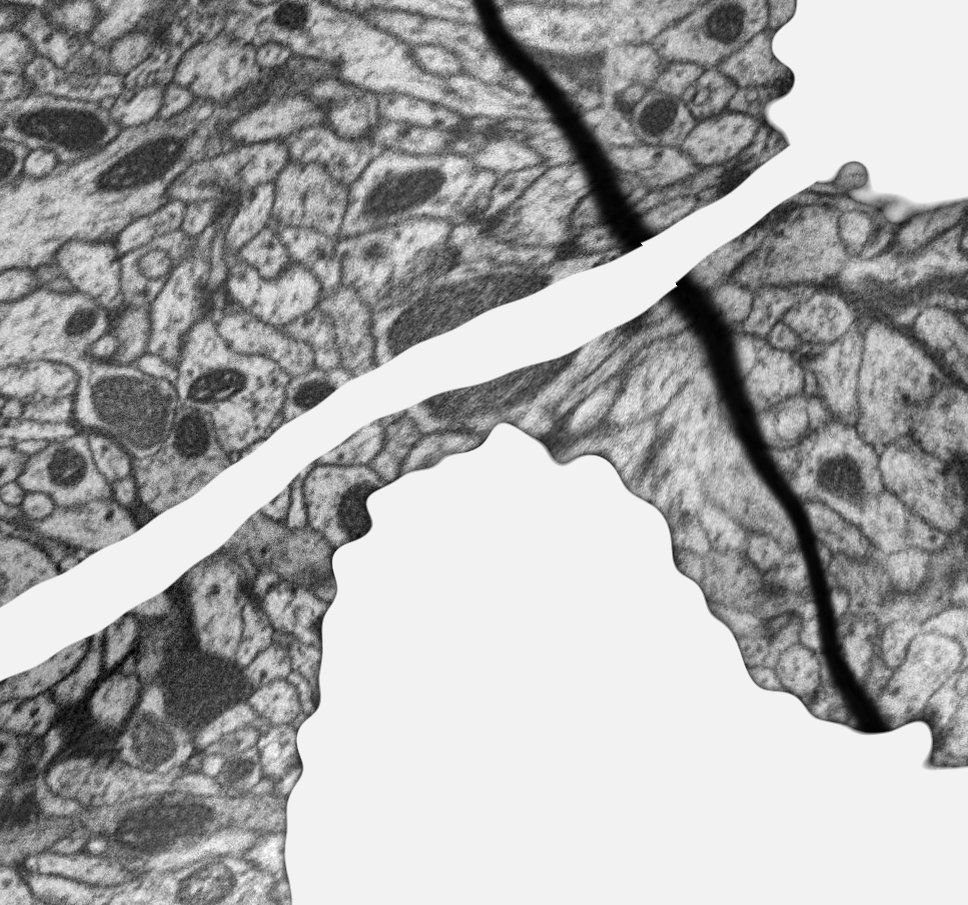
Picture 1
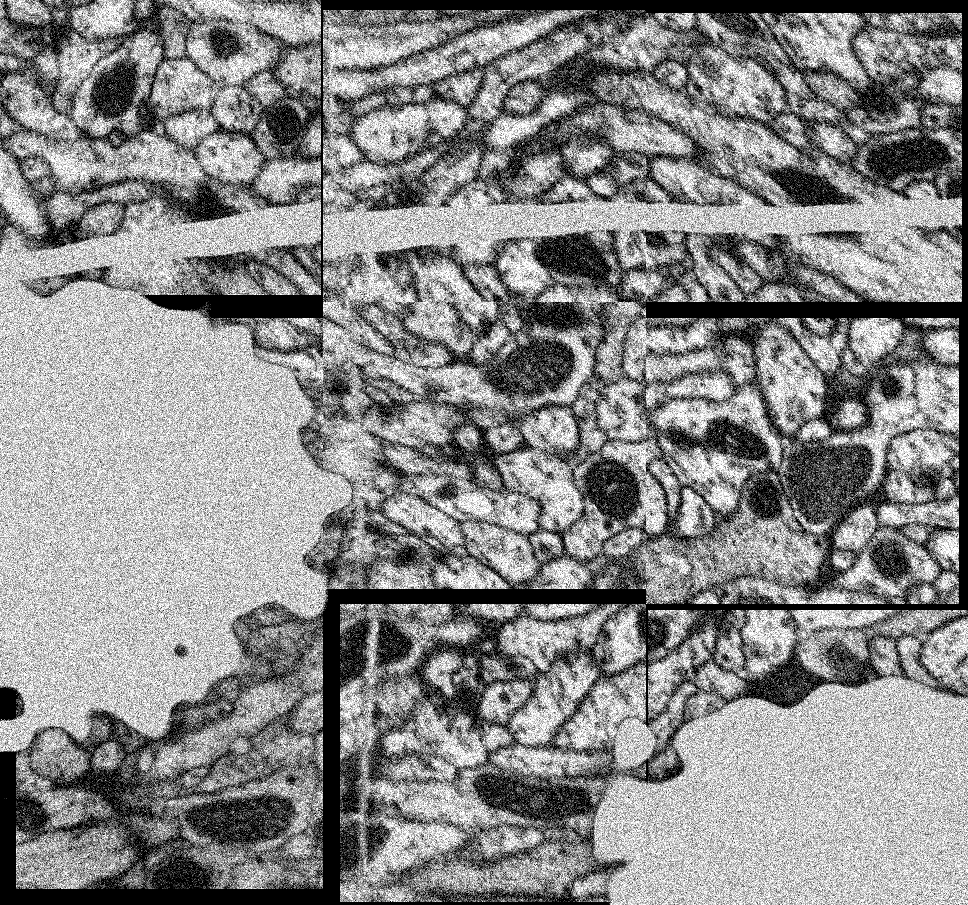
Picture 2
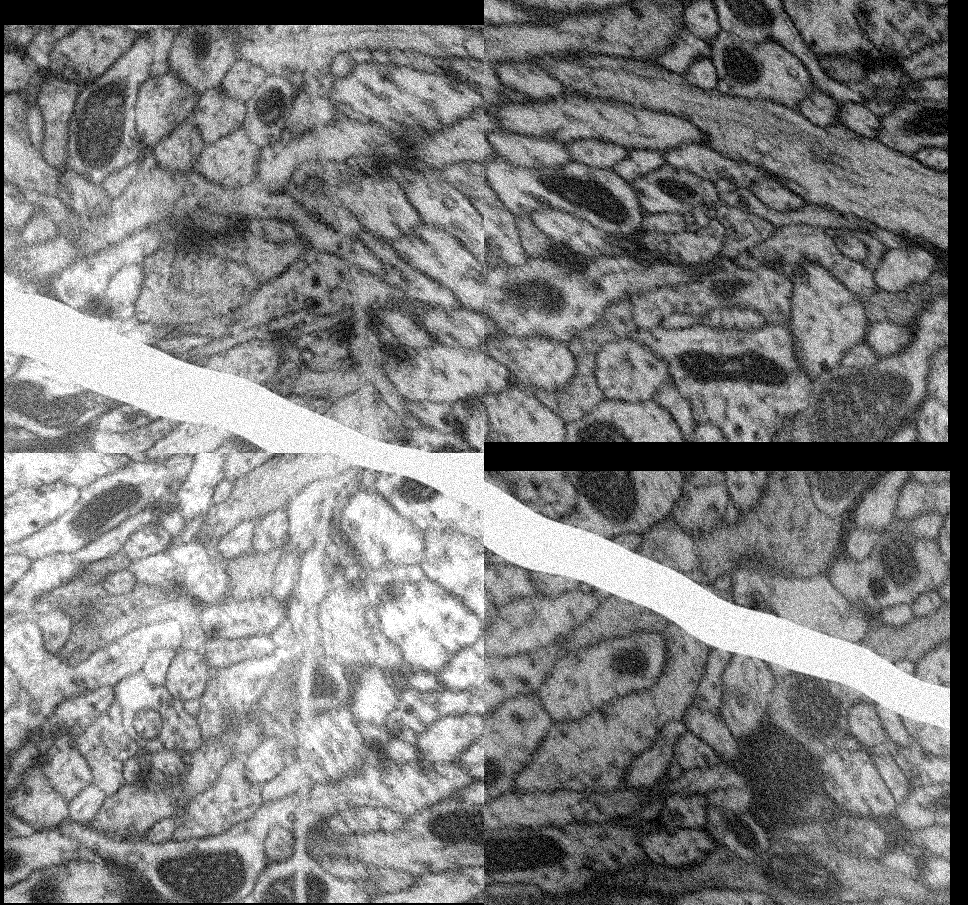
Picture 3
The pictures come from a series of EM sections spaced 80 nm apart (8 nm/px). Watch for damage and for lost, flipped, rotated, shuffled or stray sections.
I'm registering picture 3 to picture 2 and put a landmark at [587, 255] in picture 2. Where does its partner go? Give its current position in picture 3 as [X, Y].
[599, 198]

